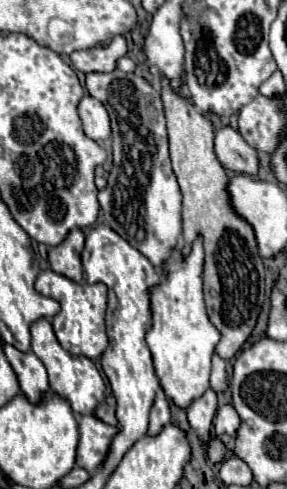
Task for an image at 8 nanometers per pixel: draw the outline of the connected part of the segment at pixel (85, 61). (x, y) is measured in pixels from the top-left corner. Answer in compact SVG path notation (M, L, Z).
M115 35L115 39L111 39L111 43L107 43L105 47L91 47L87 51L73 51L71 63L75 65L75 69L83 71L83 73L91 73L91 71L113 71L115 69L115 61L119 57L123 57L127 53L127 43L123 35Z

